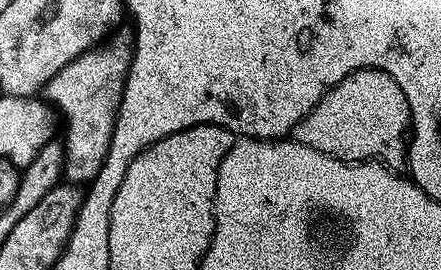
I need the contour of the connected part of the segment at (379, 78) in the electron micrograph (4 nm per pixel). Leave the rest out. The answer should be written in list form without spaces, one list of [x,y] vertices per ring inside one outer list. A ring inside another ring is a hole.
[[[360,68],[332,85],[309,115],[294,125],[292,139],[347,163],[379,159],[391,171],[408,169],[411,137],[408,98],[396,79],[381,68]]]

